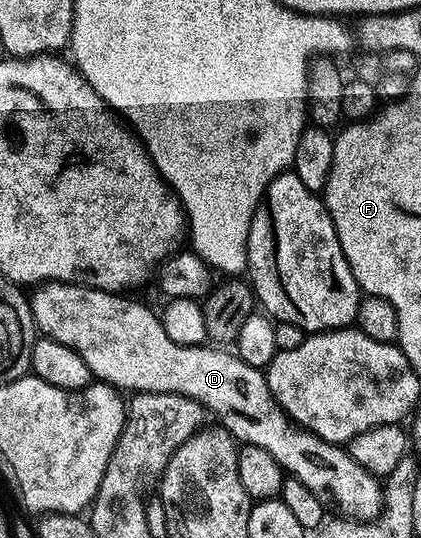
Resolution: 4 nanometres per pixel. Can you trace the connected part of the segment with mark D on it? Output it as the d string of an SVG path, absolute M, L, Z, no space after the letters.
M47 281L39 284L37 288L29 294L28 300L30 303L30 310L34 316L34 324L37 332L43 337L51 337L56 339L56 343L64 343L64 347L72 347L80 355L80 359L84 359L84 363L88 363L91 374L99 382L113 385L119 391L127 391L131 394L136 393L175 393L181 397L190 397L194 401L201 403L203 410L215 413L216 416L222 417L220 424L223 429L234 436L234 440L239 443L247 445L255 445L256 447L264 447L264 451L268 451L268 455L272 455L272 459L276 459L276 463L280 463L280 467L289 476L300 479L300 483L304 483L304 487L308 487L316 495L316 499L320 499L322 504L327 507L339 509L337 511L343 518L353 518L357 521L368 521L378 516L378 512L382 508L383 501L383 486L380 484L379 478L375 477L373 473L369 473L364 467L360 467L360 463L356 463L356 459L350 457L349 452L342 445L334 445L331 441L320 439L320 435L316 435L312 431L303 429L302 426L297 425L296 422L291 421L287 417L286 412L280 407L280 403L276 403L276 399L272 395L272 391L268 387L268 379L265 372L256 367L252 367L248 363L244 363L244 359L238 357L237 352L227 351L222 347L211 347L209 344L203 343L200 345L181 345L180 343L172 343L172 339L168 339L168 331L164 331L162 326L161 316L157 312L154 313L146 305L141 305L138 301L129 301L129 296L119 295L116 293L107 293L105 289L92 289L89 285L75 285L69 281Z

